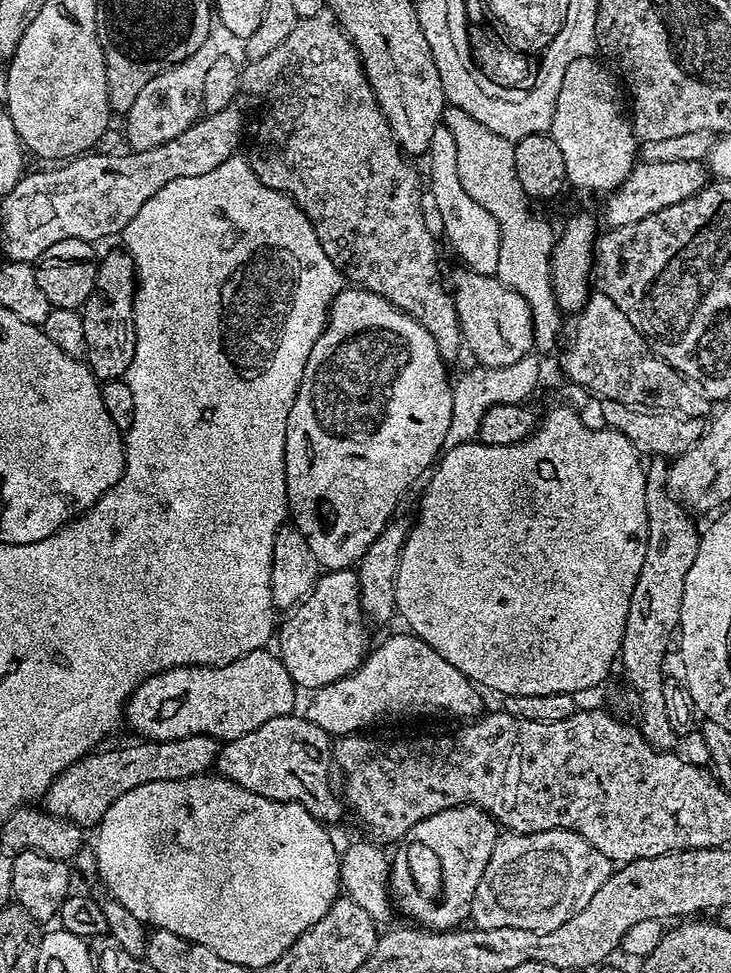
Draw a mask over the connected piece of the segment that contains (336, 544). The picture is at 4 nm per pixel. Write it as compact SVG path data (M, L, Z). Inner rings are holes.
M359 286L345 287L336 295L332 310L328 313L325 330L318 342L314 342L314 350L310 350L294 406L290 406L290 418L286 422L286 486L290 520L300 531L302 538L306 538L310 550L314 550L314 558L318 558L321 569L335 570L358 565L367 548L392 519L398 508L396 503L407 494L408 487L437 463L450 425L453 389L453 381L448 380L448 372L444 368L447 368L446 361L438 354L434 338L420 323L407 316L402 309L393 306L389 300Z

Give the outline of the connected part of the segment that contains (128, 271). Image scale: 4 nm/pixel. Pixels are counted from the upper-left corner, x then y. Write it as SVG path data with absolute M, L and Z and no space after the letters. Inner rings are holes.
M102 257L97 263L95 287L100 287L100 292L91 292L80 309L83 318L83 330L86 339L85 363L96 379L103 382L125 377L134 358L134 346L136 345L136 331L133 328L133 304L124 304L124 296L128 296L128 280L136 280L136 266L126 266L124 270L114 270L112 266L106 266Z

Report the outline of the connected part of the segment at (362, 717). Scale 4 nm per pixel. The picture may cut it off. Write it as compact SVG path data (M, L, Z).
M407 631L404 632L397 636L388 636L376 649L373 647L349 676L315 689L311 693L312 701L306 709L308 720L314 722L314 726L326 730L329 737L339 738L363 733L371 724L396 720L399 716L440 716L443 712L448 716L464 716L460 718L475 718L481 715L481 693L477 685L464 676L462 670L450 666L450 662L446 662L446 658L442 658L442 654L435 652L429 644Z

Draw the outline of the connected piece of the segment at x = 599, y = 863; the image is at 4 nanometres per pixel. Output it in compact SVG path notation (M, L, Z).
M555 828L545 832L505 831L503 834L497 835L496 845L490 854L490 862L486 862L486 870L478 882L478 890L472 899L471 923L477 928L485 928L486 930L502 930L502 926L510 926L514 930L534 930L535 932L555 930L558 926L562 926L562 922L570 922L570 918L574 918L574 914L578 914L578 910L582 910L582 906L586 906L586 902L590 902L590 898L594 898L594 894L598 894L598 890L602 890L602 886L613 871L613 861L608 860L606 854L602 854L594 845L586 842L586 838L582 838L576 832L571 832L565 828Z

